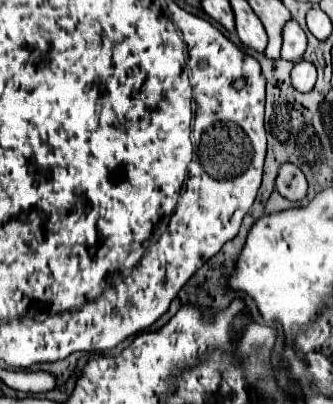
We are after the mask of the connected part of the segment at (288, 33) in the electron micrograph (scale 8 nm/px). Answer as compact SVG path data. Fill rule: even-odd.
M292 19L286 23L284 27L284 45L282 45L282 59L288 61L300 61L304 51L306 51L306 33L302 31L302 27Z

